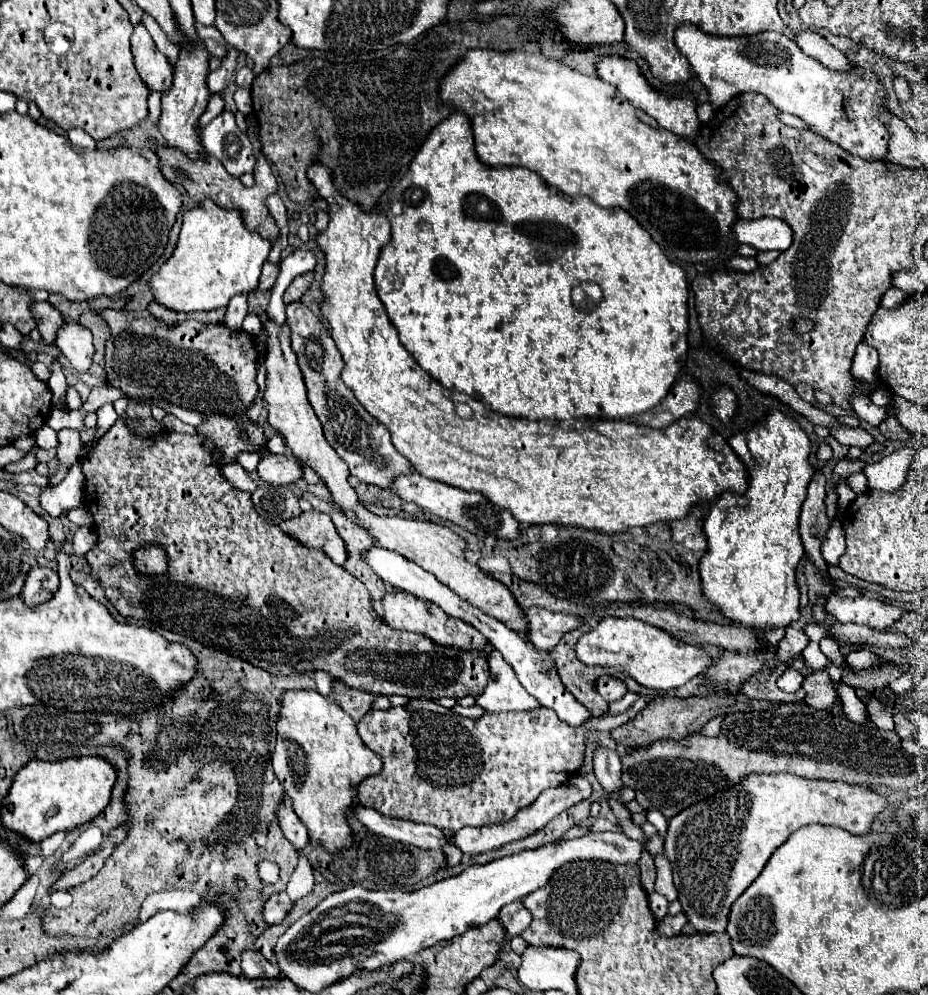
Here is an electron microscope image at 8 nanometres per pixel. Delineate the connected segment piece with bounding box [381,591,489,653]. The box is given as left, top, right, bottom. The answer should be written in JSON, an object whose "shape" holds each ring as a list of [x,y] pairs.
{"shape":[[[387,591],[381,599],[381,607],[383,607],[383,619],[387,621],[387,625],[391,625],[393,629],[405,629],[405,631],[413,631],[413,633],[423,633],[425,637],[431,637],[435,643],[447,645],[447,647],[459,647],[459,649],[483,649],[485,653],[487,649],[487,639],[471,625],[467,625],[465,621],[451,617],[447,613],[443,613],[443,609],[427,599],[415,597],[407,591]]]}

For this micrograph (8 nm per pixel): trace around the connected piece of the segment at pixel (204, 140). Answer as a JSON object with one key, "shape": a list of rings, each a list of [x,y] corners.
{"shape":[[[231,111],[219,113],[201,131],[201,145],[207,153],[217,157],[233,177],[253,173],[255,169],[251,139],[237,127],[235,115]]]}

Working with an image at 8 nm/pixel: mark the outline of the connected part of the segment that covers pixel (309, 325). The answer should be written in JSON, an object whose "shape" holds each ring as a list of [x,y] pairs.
{"shape":[[[301,301],[289,303],[285,307],[285,313],[287,313],[287,325],[291,329],[291,347],[299,359],[299,369],[305,377],[309,403],[313,405],[325,429],[325,439],[329,441],[331,447],[335,447],[335,451],[349,465],[353,477],[357,477],[359,481],[389,489],[391,477],[397,477],[399,473],[409,473],[413,471],[413,467],[393,447],[387,427],[381,425],[375,417],[371,417],[359,405],[359,401],[355,401],[355,395],[351,393],[351,389],[343,385],[339,377],[343,369],[343,361],[329,335],[329,329],[321,323],[321,319],[317,319]]]}

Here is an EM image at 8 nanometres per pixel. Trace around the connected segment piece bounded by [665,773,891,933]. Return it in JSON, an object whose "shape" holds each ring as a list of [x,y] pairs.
{"shape":[[[775,773],[775,775],[747,775],[737,785],[707,797],[681,813],[677,813],[667,827],[665,837],[665,853],[673,867],[673,881],[679,891],[679,903],[689,919],[689,923],[701,933],[719,933],[725,929],[727,913],[731,903],[759,877],[769,857],[775,853],[779,845],[787,841],[787,837],[797,831],[799,827],[821,823],[821,825],[835,825],[855,835],[869,833],[873,821],[881,811],[885,811],[891,803],[885,795],[873,793],[861,785],[847,785],[839,781],[825,781],[825,779],[803,779],[789,773]]]}

